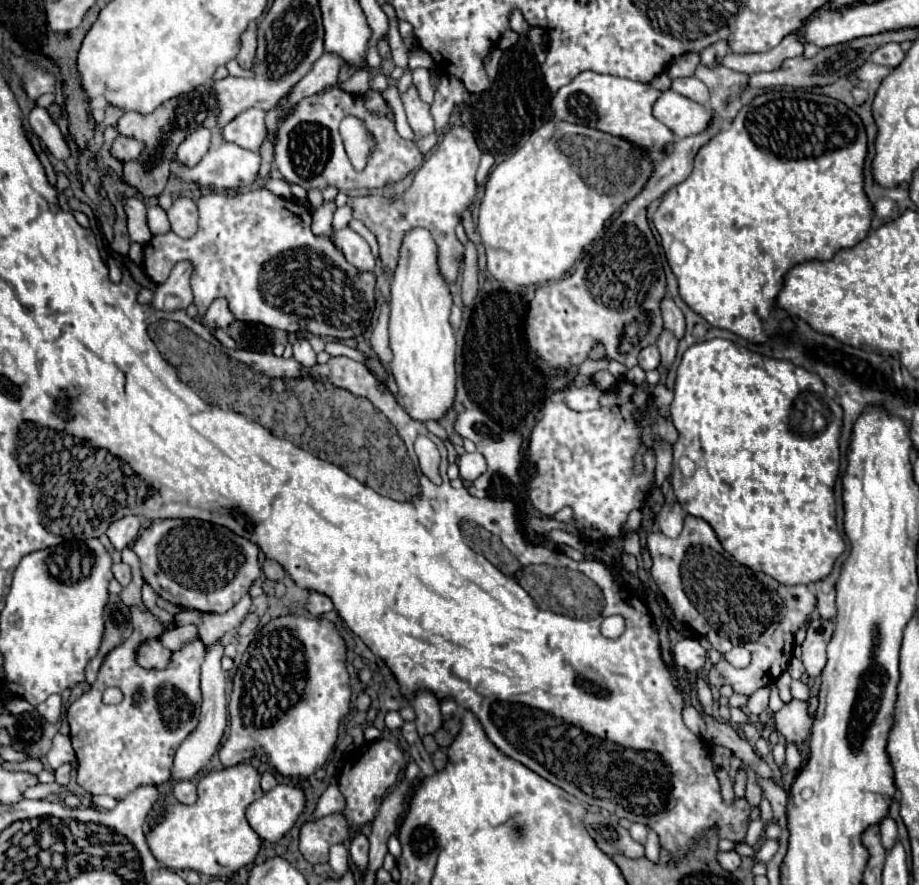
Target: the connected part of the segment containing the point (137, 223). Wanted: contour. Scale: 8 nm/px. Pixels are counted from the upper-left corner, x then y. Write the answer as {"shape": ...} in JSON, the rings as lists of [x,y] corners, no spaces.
{"shape":[[[127,199],[125,201],[125,211],[127,211],[127,233],[131,243],[141,243],[145,245],[153,235],[147,227],[147,207],[141,199]]]}

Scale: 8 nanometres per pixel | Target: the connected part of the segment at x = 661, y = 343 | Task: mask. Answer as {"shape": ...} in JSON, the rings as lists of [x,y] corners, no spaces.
{"shape":[[[663,331],[657,341],[657,349],[661,353],[661,365],[665,369],[669,369],[677,355],[677,339],[673,339],[673,335],[669,335],[669,331]]]}

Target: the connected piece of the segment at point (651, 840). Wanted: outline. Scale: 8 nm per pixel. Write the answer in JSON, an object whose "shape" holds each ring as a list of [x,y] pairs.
{"shape":[[[649,831],[649,835],[647,835],[647,843],[645,843],[645,857],[649,857],[651,861],[659,861],[659,851],[657,851],[657,847],[659,847],[659,837],[657,837],[657,833],[655,831]]]}

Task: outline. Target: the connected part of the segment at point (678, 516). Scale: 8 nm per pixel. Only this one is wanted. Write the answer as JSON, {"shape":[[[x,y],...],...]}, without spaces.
{"shape":[[[673,501],[673,503],[665,503],[661,513],[659,513],[659,527],[667,537],[677,537],[683,529],[683,519],[685,519],[685,511],[681,507],[681,503]]]}

